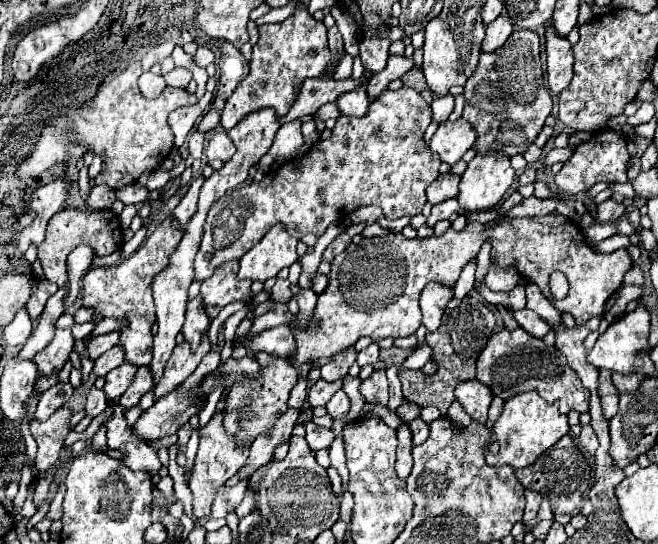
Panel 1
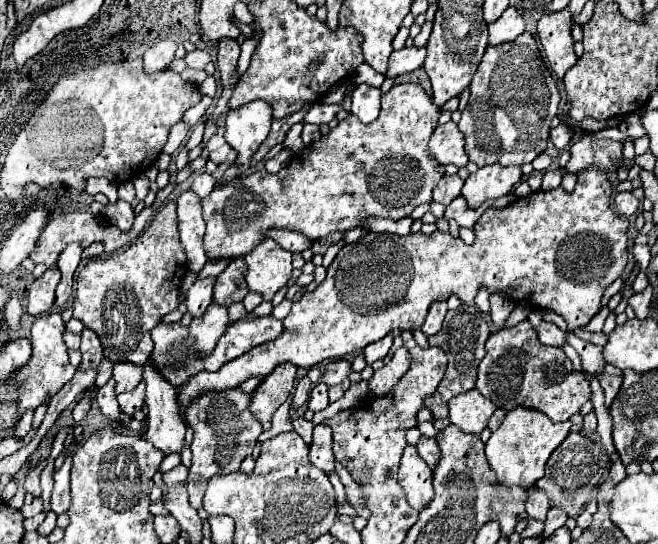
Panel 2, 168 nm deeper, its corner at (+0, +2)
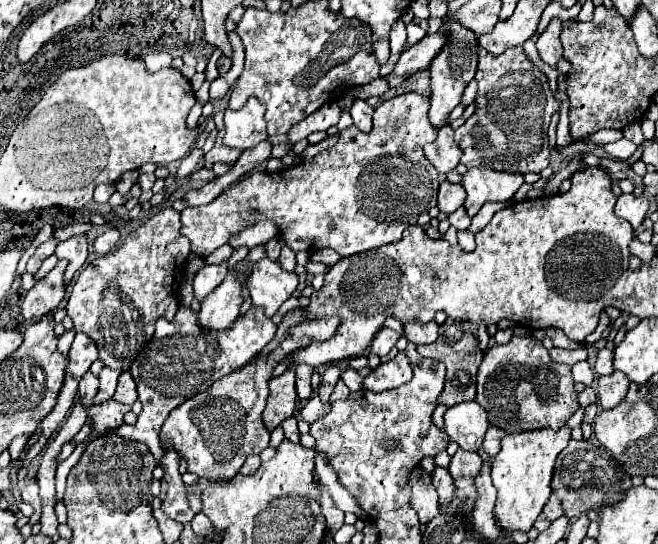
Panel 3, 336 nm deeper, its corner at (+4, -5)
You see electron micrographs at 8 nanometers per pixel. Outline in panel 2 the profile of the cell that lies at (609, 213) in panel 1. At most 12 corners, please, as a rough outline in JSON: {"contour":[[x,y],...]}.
{"contour":[[628,191],[614,195],[614,211],[632,217],[640,201]]}

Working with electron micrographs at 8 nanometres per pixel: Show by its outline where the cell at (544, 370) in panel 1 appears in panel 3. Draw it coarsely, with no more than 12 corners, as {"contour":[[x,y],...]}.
{"contour":[[532,336],[486,350],[476,402],[508,434],[560,430],[570,366]]}

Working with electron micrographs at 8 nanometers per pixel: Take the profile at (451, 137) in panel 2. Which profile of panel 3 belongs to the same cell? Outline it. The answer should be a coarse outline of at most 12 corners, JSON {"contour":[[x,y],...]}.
{"contour":[[450,126],[438,130],[424,154],[446,174],[460,162],[462,150]]}

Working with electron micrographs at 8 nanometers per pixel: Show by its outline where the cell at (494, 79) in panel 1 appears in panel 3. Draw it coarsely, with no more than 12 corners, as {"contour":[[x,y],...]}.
{"contour":[[522,46],[478,48],[466,168],[540,174],[558,112]]}

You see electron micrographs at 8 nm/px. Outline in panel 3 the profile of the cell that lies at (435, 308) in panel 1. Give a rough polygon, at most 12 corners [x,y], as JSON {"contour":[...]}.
{"contour":[[406,322],[404,336],[414,344],[430,344],[438,338],[438,324]]}

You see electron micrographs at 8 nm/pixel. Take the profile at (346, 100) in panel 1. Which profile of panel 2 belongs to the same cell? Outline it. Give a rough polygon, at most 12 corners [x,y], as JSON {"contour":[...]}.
{"contour":[[366,83],[352,93],[352,109],[362,123],[380,113],[380,89]]}

